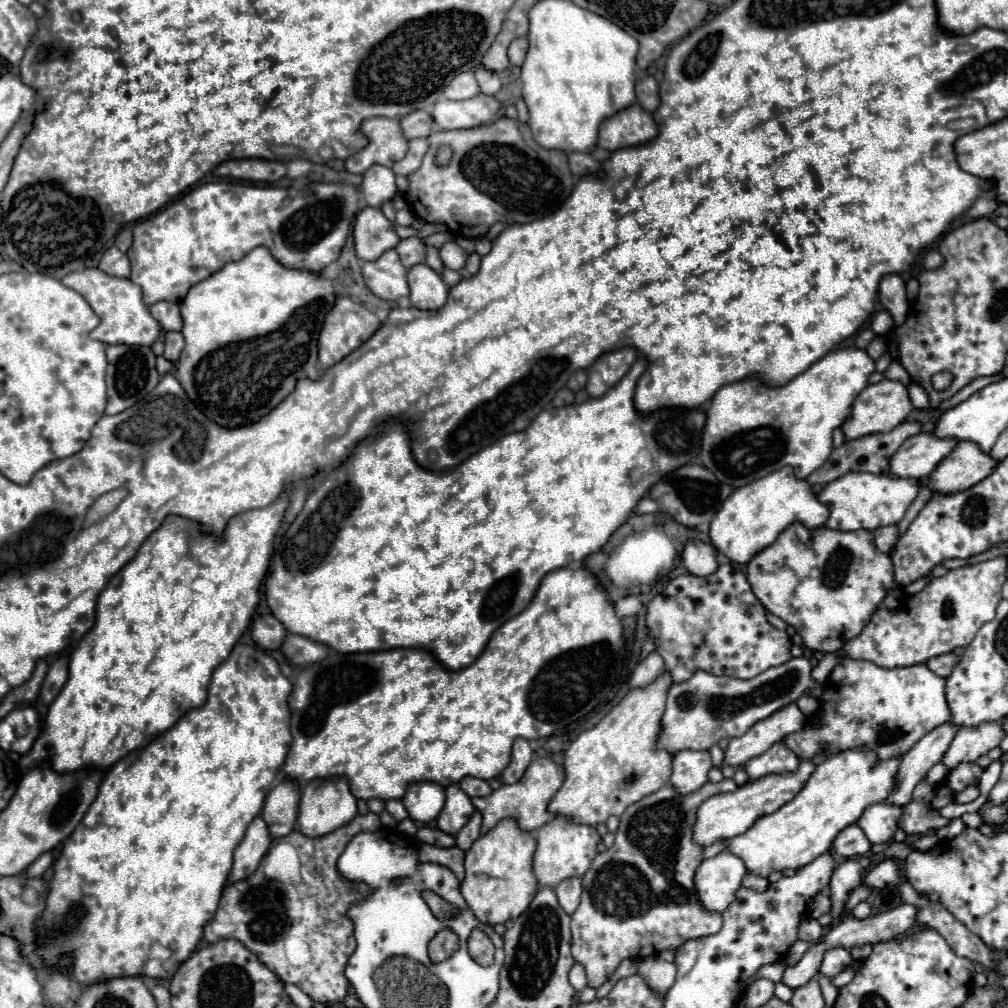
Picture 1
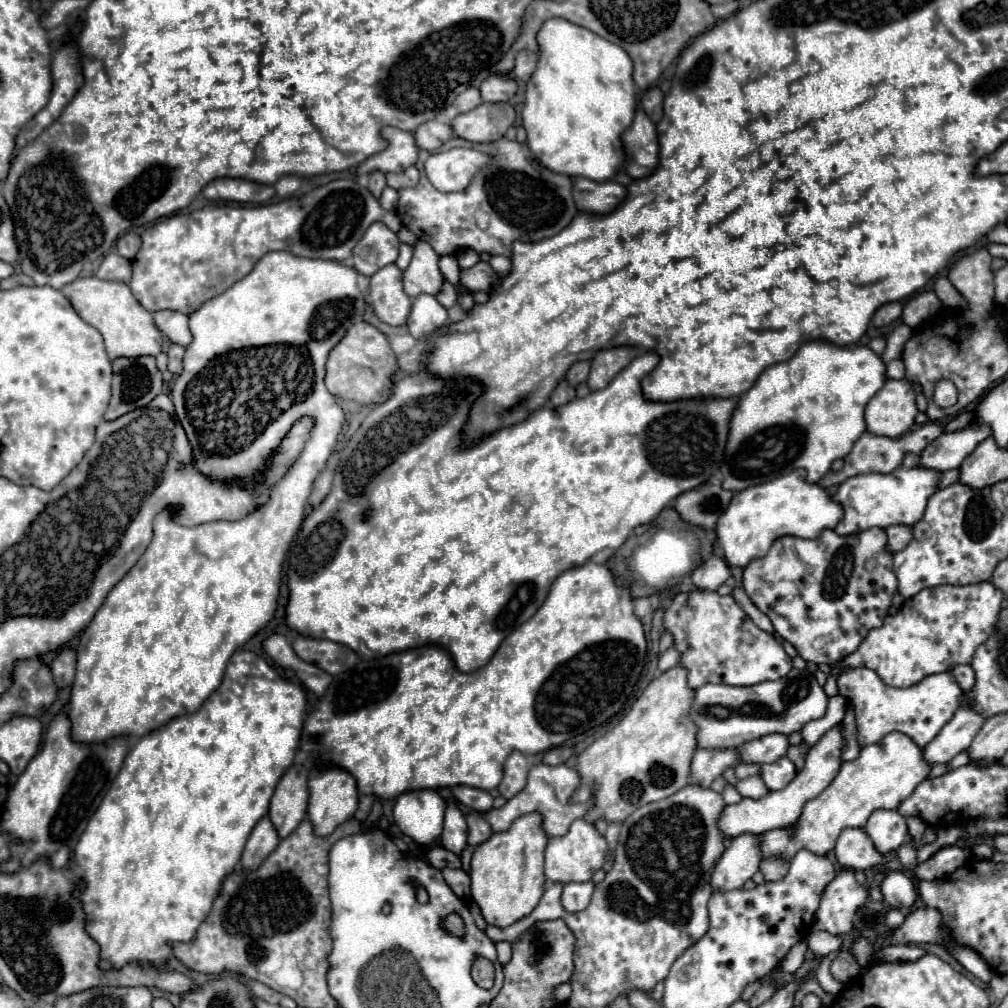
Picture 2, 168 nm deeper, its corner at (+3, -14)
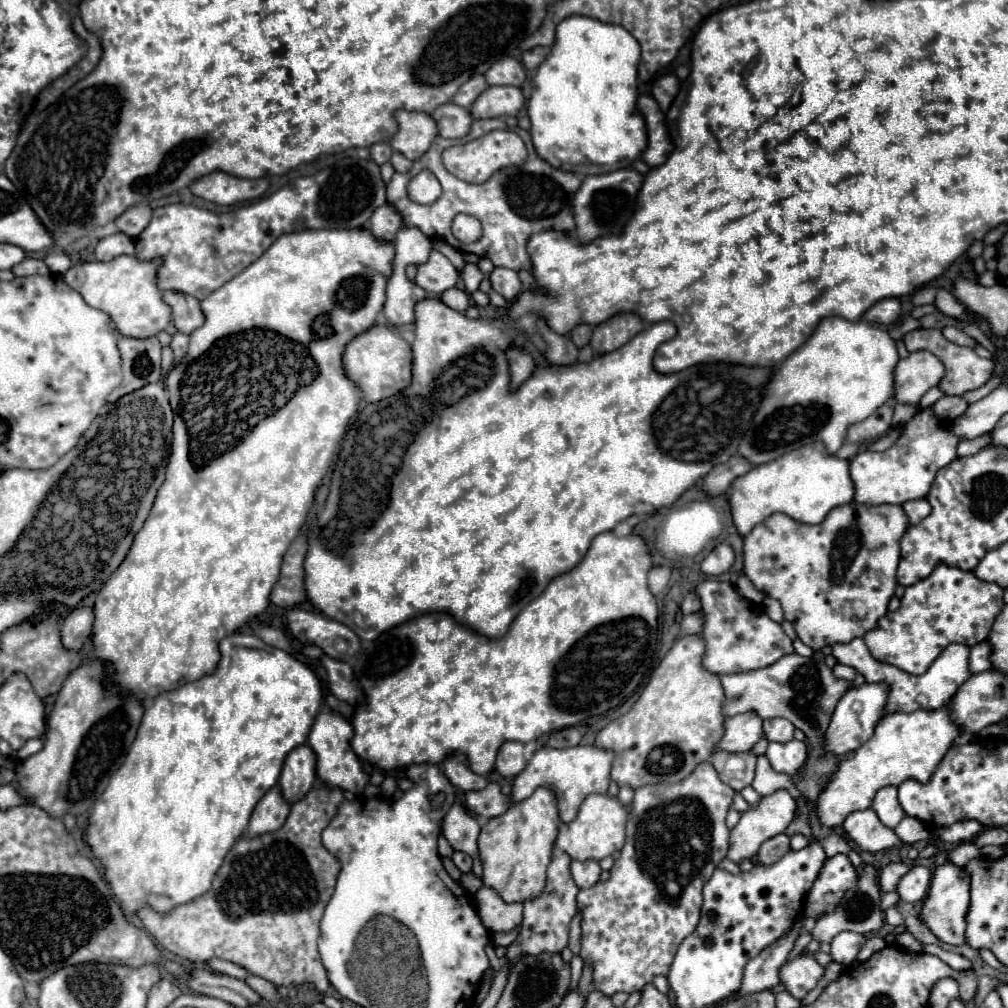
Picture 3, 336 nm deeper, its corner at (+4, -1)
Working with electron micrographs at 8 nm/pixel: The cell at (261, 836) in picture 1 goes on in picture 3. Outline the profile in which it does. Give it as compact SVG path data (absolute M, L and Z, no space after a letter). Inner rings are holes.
M279 787L269 789L251 815L251 821L247 827L247 837L259 837L263 833L279 829L283 825L283 821L287 819L289 809L291 809L291 805L287 801L283 801Z

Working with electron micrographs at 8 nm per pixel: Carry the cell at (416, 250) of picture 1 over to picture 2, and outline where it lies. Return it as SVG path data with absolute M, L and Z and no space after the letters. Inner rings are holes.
M420 240L414 246L414 256L408 270L404 272L404 290L412 298L418 294L436 296L442 284L444 274L438 268L438 254L428 242Z

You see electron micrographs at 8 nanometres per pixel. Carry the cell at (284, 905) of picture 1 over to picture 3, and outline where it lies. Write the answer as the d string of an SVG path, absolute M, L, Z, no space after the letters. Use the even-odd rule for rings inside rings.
M315 785L301 801L303 803L295 803L291 807L285 825L275 833L259 835L253 839L243 835L233 845L231 853L227 853L213 881L213 887L203 897L197 897L187 905L179 905L167 915L159 915L153 909L139 911L139 919L143 921L145 929L165 951L199 965L205 965L209 959L225 959L245 967L251 975L259 975L275 983L277 987L313 983L315 993L325 993L331 987L327 971L319 959L317 937L323 909L333 895L339 863L323 847L321 833L331 823L331 819L337 817L339 805L343 803L343 793L339 789Z

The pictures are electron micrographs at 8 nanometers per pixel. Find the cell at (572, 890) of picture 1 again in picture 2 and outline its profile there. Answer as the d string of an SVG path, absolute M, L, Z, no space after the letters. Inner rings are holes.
M568 882L562 890L562 906L568 912L580 912L588 906L594 892L594 882Z

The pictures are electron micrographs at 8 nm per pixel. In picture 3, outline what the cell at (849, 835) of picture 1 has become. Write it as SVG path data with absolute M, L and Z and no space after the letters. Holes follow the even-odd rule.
M865 809L865 811L855 811L851 813L845 823L843 823L843 831L847 833L847 837L863 851L883 851L895 845L901 845L901 841L895 837L895 833L891 829L887 829L879 817L875 817L873 809Z

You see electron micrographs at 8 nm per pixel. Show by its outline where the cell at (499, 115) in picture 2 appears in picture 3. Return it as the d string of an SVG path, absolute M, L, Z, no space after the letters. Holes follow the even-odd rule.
M489 87L471 105L473 119L493 119L503 115L517 115L525 99L519 87Z

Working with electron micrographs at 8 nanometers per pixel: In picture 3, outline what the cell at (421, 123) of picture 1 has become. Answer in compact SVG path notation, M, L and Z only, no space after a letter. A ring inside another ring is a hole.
M445 103L431 113L441 137L465 137L471 127L471 113L459 105Z

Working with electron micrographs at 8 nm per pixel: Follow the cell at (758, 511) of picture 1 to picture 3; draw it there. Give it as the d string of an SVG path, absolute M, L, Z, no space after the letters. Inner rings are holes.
M823 443L803 445L767 465L757 465L743 477L737 477L729 489L729 507L733 525L745 537L755 525L763 523L773 513L785 513L791 519L807 525L821 523L833 507L851 503L855 487L847 473L849 461L827 455Z

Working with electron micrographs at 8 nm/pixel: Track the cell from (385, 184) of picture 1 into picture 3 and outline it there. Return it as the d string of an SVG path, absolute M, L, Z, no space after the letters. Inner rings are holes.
M375 143L375 145L371 147L371 159L373 159L377 165L387 163L389 157L391 157L391 153L393 153L393 149L389 147L389 143Z

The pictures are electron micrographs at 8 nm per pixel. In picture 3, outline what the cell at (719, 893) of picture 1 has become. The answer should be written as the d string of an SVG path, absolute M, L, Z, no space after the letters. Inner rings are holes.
M775 791L769 797L763 797L755 807L751 807L749 811L741 813L739 823L731 829L731 837L729 837L729 851L725 855L725 859L741 863L743 859L753 859L759 851L759 845L779 833L783 833L787 829L787 825L791 823L791 819L797 813L797 801L787 793L787 791Z

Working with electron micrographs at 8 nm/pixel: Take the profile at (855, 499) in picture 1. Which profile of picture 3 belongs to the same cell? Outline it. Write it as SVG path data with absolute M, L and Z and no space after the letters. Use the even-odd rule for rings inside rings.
M931 407L927 409L921 409L907 425L905 425L905 431L903 435L897 439L897 443L883 451L883 453L877 453L877 451L861 451L857 453L853 459L851 459L851 465L849 465L849 475L851 475L851 481L855 485L855 497L853 497L853 503L857 505L883 505L883 503L889 503L889 505L903 505L905 501L915 501L915 499L925 499L927 493L929 493L929 487L931 487L931 481L935 479L937 471L947 467L953 459L957 459L957 443L959 439L947 429L947 425L943 421L939 421L933 413L931 413Z

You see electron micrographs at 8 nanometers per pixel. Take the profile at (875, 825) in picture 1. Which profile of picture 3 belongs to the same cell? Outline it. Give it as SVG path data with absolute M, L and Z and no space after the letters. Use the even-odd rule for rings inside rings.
M883 787L881 791L877 791L871 809L877 813L879 821L889 829L895 829L899 825L899 821L905 817L905 811L901 809L901 805L897 801L895 787Z

